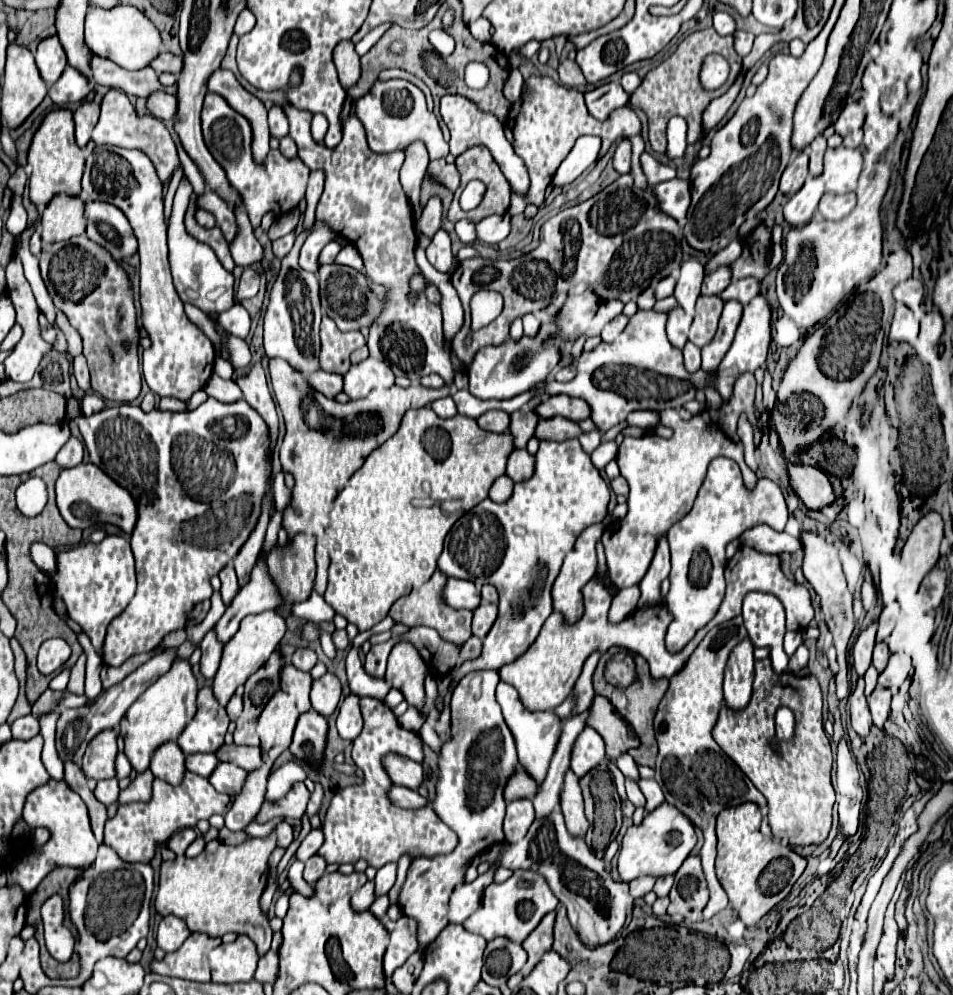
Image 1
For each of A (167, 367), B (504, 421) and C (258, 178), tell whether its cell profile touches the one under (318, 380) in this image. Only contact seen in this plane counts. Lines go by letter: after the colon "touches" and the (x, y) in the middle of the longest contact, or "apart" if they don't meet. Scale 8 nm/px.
A: apart
B: apart
C: apart

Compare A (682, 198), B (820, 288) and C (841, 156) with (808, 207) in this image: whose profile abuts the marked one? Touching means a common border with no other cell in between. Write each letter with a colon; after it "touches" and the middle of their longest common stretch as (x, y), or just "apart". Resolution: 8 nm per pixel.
A: apart
B: touches (802, 225)
C: touches (823, 184)

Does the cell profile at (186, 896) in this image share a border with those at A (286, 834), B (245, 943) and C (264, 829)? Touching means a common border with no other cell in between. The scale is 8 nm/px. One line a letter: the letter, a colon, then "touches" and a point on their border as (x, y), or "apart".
A: touches (275, 838)
B: touches (252, 940)
C: touches (263, 837)

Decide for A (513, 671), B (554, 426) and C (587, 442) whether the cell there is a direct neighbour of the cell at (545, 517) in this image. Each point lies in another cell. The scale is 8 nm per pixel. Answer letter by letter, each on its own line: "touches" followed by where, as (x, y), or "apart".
A: touches (529, 646)
B: touches (557, 440)
C: touches (582, 448)

